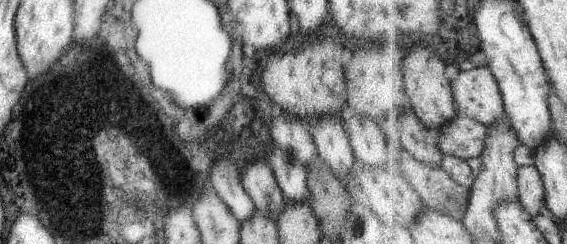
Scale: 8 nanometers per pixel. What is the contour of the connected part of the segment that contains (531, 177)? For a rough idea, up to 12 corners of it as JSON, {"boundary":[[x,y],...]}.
{"boundary":[[518,168],[519,200],[535,218],[547,212],[542,174]]}

